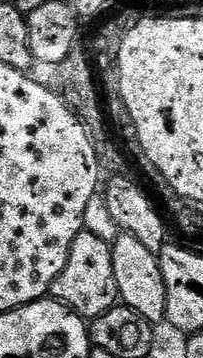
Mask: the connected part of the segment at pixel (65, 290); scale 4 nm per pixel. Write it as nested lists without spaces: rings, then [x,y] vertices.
[[[83,229],[70,244],[66,256],[66,266],[54,280],[50,291],[51,297],[80,315],[85,320],[102,316],[110,307],[117,305],[120,293],[118,284],[114,280],[114,256],[112,243],[98,240],[89,230]]]

